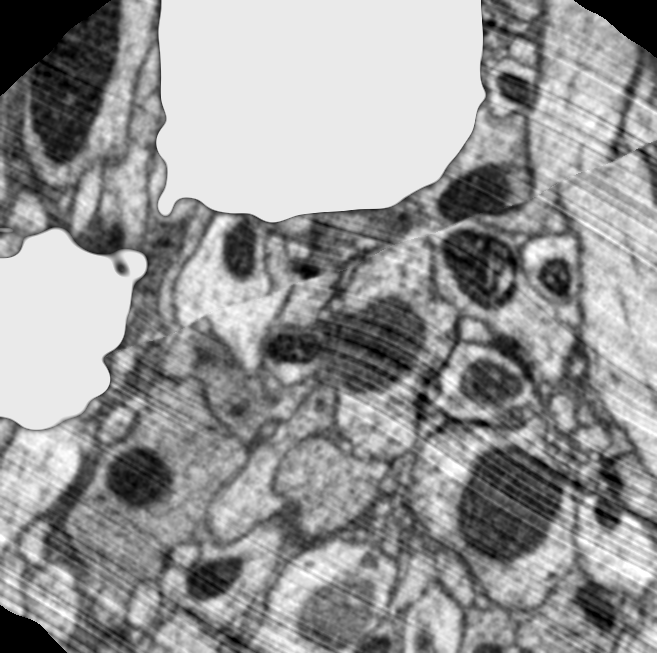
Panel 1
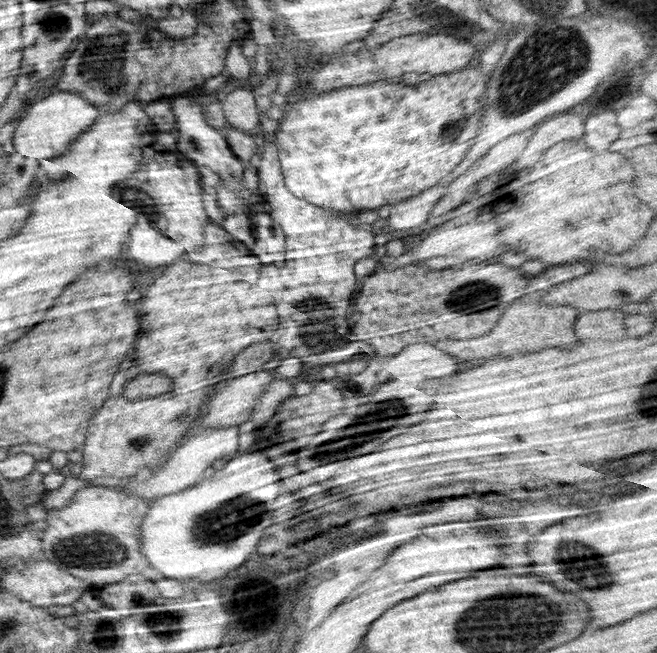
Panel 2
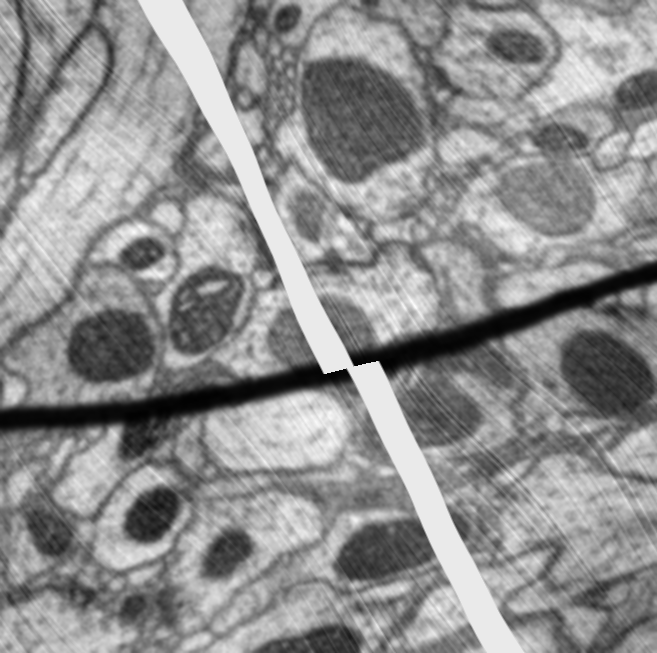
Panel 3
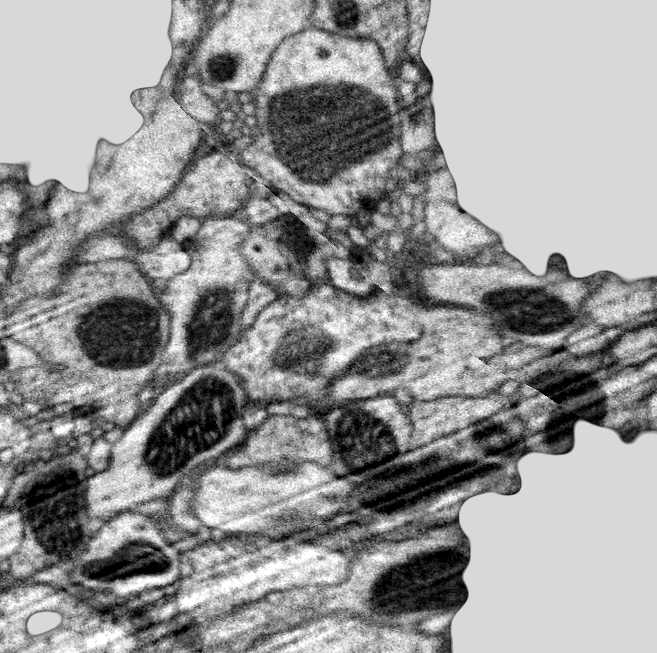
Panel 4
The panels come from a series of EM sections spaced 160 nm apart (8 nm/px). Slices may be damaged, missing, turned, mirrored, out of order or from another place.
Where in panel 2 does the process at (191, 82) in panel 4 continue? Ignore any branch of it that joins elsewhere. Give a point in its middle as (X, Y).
(241, 112)

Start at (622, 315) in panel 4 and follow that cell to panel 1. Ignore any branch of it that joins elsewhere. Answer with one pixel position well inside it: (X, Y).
(189, 648)

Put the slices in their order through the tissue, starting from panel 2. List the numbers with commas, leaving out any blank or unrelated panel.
2, 1, 3, 4

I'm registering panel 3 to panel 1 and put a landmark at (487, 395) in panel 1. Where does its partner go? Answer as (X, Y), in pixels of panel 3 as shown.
(306, 206)

